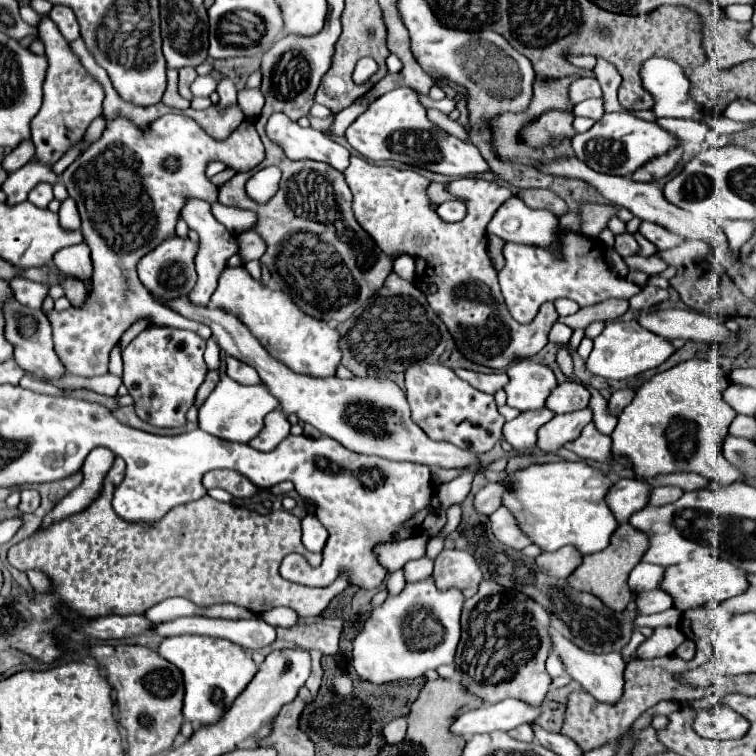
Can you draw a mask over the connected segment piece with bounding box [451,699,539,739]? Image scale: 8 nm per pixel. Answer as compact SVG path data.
M503 699L495 705L481 705L479 709L463 713L451 725L451 733L467 739L473 733L511 731L523 723L535 721L537 715L537 707L531 707L519 699Z

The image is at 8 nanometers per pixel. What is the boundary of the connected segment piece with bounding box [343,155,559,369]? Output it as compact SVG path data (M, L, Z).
M353 155L343 175L353 193L355 219L375 245L387 255L413 257L415 275L429 287L435 287L435 291L427 295L429 307L449 329L463 357L491 369L507 369L511 363L529 359L547 345L547 331L559 317L553 303L545 303L531 323L517 323L503 303L495 269L487 257L485 225L495 211L513 197L507 187L479 177L451 181L449 193L465 203L467 215L457 223L447 223L429 207L426 188L430 181L416 170L396 169L393 164L372 165Z

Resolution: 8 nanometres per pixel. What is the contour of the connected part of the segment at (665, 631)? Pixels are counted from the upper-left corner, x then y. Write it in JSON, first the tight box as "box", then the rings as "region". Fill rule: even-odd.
{"box":[637,627,683,659],"region":[[[657,627],[653,635],[639,645],[637,656],[641,659],[655,659],[671,655],[681,641],[683,633],[677,627]]]}

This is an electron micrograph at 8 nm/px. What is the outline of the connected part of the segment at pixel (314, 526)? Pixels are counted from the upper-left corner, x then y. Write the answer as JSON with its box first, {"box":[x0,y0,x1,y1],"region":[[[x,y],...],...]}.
{"box":[301,514,327,553],"region":[[[307,514],[301,520],[302,543],[307,551],[321,553],[327,541],[325,527],[315,519],[315,514]]]}

